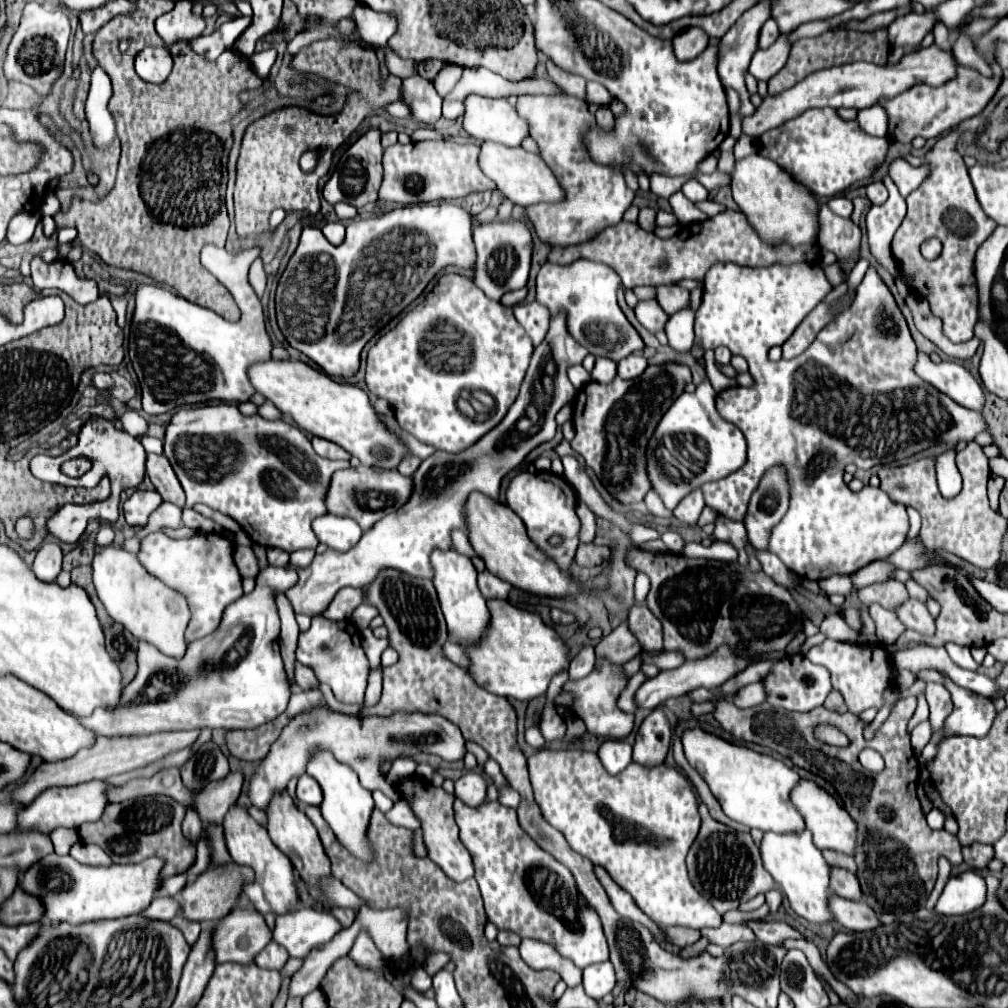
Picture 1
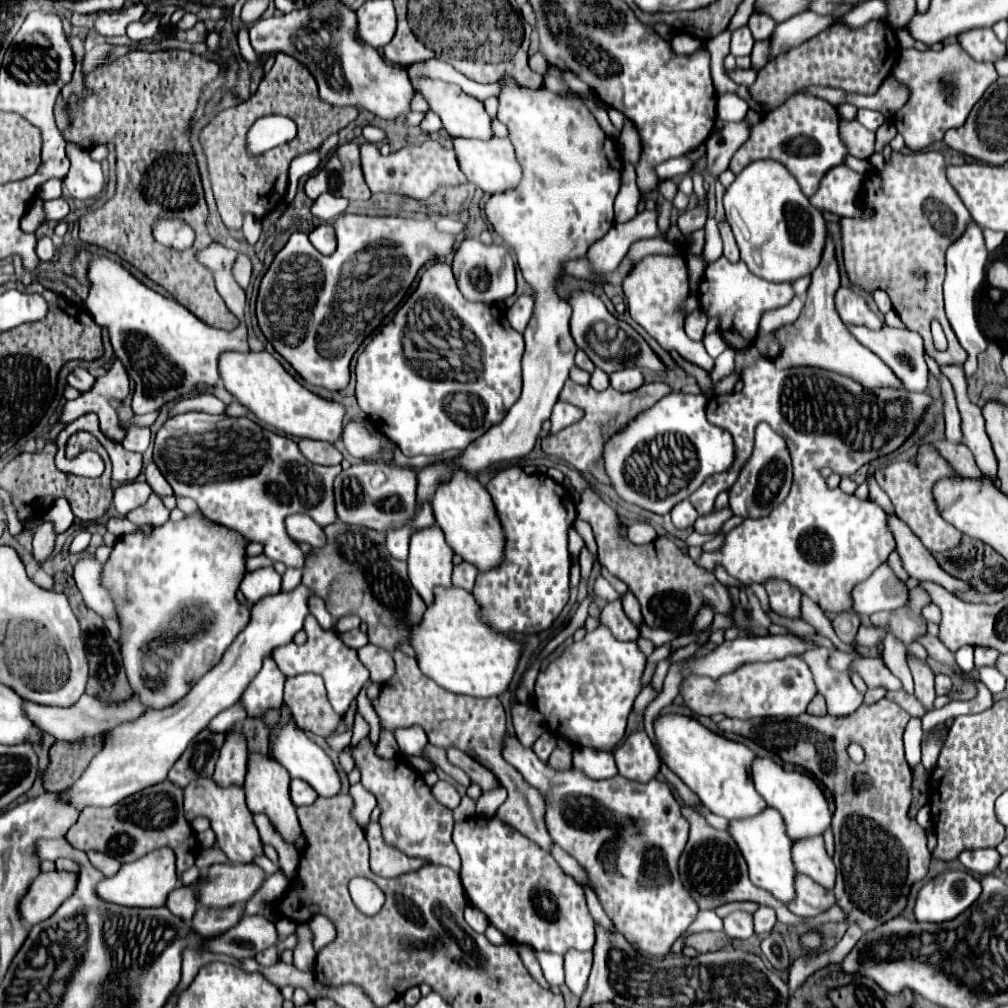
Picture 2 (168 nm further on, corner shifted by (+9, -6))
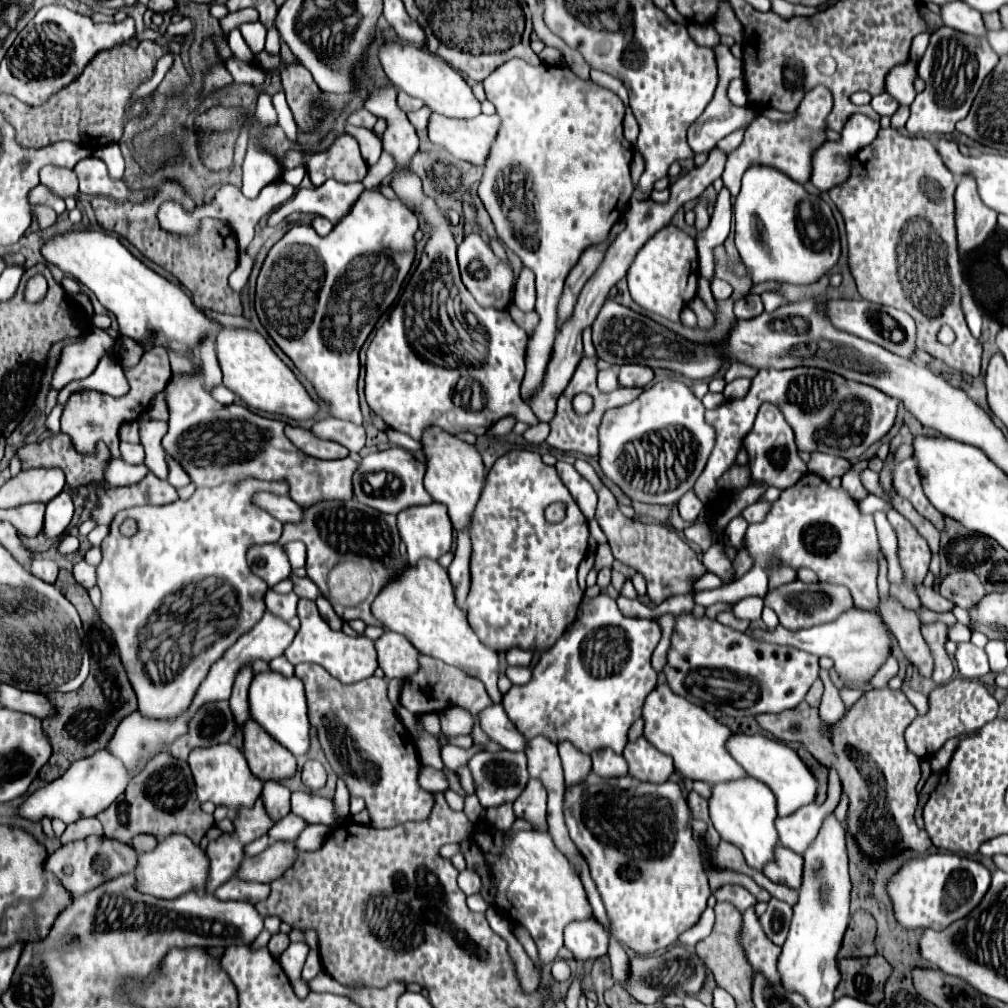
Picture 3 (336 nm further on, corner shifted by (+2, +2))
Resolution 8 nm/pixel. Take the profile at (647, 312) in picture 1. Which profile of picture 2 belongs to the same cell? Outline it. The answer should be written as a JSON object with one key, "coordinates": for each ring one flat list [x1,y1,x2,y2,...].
{"coordinates":[[647,255,647,259,639,261,639,267,623,279,623,293,627,301,627,309,631,317,659,341,659,345,667,351,677,351,685,361,703,367,705,371,713,369,713,359,707,355,703,343,691,341,683,331,685,319,685,301,689,297,689,275,687,261,683,255]]}

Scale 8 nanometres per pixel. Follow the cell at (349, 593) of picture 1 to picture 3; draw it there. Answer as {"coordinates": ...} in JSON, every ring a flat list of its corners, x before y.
{"coordinates":[[292,575,292,579,294,579,294,593,298,595,298,597,304,597,304,599,312,599,312,601,316,601,318,599,318,595,320,595,320,591,318,591,318,587,308,579,308,577,294,577]]}

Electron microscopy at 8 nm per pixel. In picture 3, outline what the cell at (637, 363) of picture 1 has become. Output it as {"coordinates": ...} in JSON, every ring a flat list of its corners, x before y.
{"coordinates":[[622,365,618,369,618,381,622,387,648,387,654,373,644,365]]}

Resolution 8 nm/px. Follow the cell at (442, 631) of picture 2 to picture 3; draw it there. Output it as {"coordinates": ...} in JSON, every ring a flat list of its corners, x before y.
{"coordinates":[[422,559,422,563,418,567,410,567,398,583,386,587,386,591,382,591,382,595,374,601,374,617,382,621,386,629,404,635,420,653,440,659,446,665,454,665,466,675,480,679,486,685,490,699,494,699,494,703,502,701,502,695,498,695,498,653,478,639,466,619,466,611,456,605,456,593,446,569,438,563]]}

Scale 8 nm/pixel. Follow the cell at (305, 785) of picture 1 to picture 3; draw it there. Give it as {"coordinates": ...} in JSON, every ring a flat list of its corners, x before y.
{"coordinates":[[306,761,306,765,302,767,302,783,310,791,318,791,320,787,324,787,324,783,326,783,324,767,318,761]]}

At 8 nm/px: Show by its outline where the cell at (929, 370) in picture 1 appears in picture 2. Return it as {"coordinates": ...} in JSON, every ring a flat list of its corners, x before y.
{"coordinates":[[847,325,847,329,851,331,851,335,855,335,855,339,859,339,861,345,871,349,885,365,891,367,891,371,903,381,907,391,925,391,929,371,925,367,927,363,925,363,925,357,923,357,923,339,921,339,919,333,909,331,909,329,889,327,889,325,883,325,877,331,861,327,861,325]]}

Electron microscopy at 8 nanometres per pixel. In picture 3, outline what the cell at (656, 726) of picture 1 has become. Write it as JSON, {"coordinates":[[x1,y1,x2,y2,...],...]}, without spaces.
{"coordinates":[[644,735,626,745,624,759,628,761,630,775,650,783,662,783,674,771,672,759,662,755,656,747,650,747,650,741]]}

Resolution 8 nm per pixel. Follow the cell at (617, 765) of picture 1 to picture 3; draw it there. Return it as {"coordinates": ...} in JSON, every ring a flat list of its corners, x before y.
{"coordinates":[[610,749,592,751,592,769,598,775,624,775,628,771,626,759]]}

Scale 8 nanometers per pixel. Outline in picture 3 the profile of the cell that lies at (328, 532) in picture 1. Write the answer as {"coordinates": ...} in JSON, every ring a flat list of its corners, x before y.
{"coordinates":[[254,495,254,503,260,507,266,507,270,515,274,515,282,523,302,523,304,521,304,509,298,507,290,497,278,497,278,495]]}

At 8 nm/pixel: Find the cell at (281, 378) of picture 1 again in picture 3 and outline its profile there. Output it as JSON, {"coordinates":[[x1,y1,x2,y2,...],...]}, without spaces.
{"coordinates":[[222,329,216,337,216,353,224,373,224,385,234,391,250,409,286,415,294,421,308,421,318,415,318,403,308,395,290,367,272,351,268,341,254,329]]}

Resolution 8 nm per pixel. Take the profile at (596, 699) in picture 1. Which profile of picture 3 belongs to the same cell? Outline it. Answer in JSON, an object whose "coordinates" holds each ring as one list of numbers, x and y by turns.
{"coordinates":[[604,593,596,599,584,597,576,621,534,665,530,683,503,695,504,711,526,739,546,735,554,743,568,739,586,753,602,747,622,753,630,725,640,717,646,695,658,685,650,665,658,641,660,629,654,619,624,617,616,601]]}

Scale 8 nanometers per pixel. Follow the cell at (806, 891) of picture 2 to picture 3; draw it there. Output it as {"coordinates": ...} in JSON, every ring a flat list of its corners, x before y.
{"coordinates":[[778,847,778,863,766,871,766,877,770,877,774,883,782,883,790,889,802,887,802,869,804,869,804,857,794,855,794,851,786,847]]}

